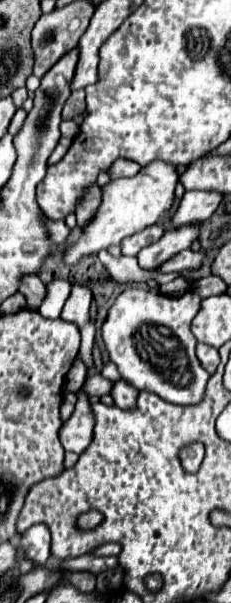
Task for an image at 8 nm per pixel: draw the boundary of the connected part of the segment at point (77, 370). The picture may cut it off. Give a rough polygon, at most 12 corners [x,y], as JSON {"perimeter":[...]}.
{"perimeter":[[80,358],[66,374],[66,392],[78,392],[88,370]]}

